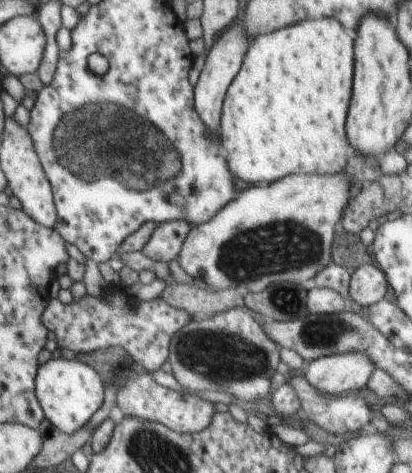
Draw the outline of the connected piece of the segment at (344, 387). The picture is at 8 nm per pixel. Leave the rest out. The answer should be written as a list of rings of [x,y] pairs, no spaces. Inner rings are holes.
[[[365,353],[325,355],[311,361],[303,378],[322,394],[339,396],[367,386],[374,370]]]

